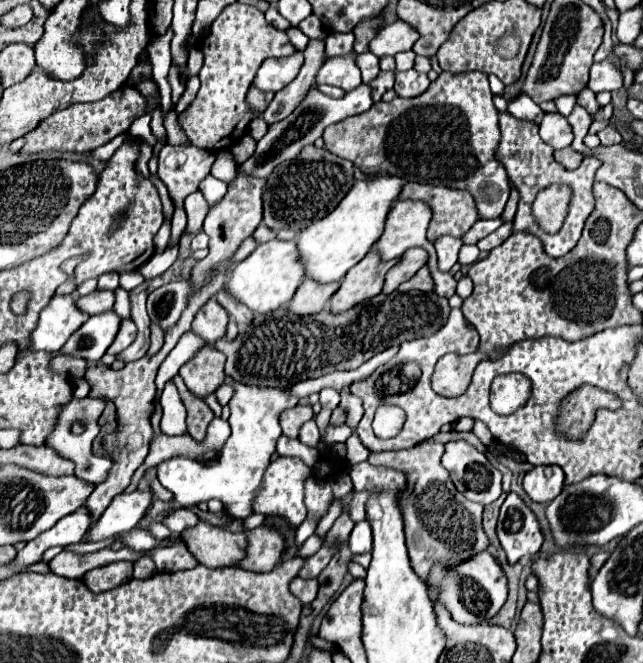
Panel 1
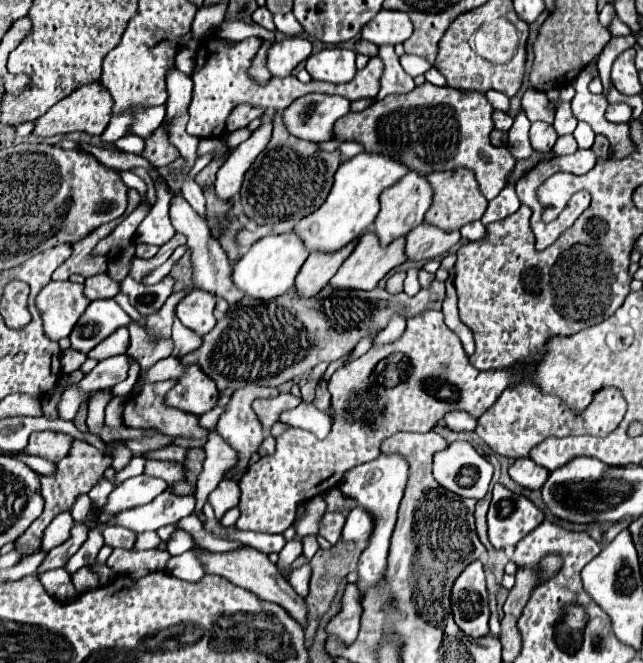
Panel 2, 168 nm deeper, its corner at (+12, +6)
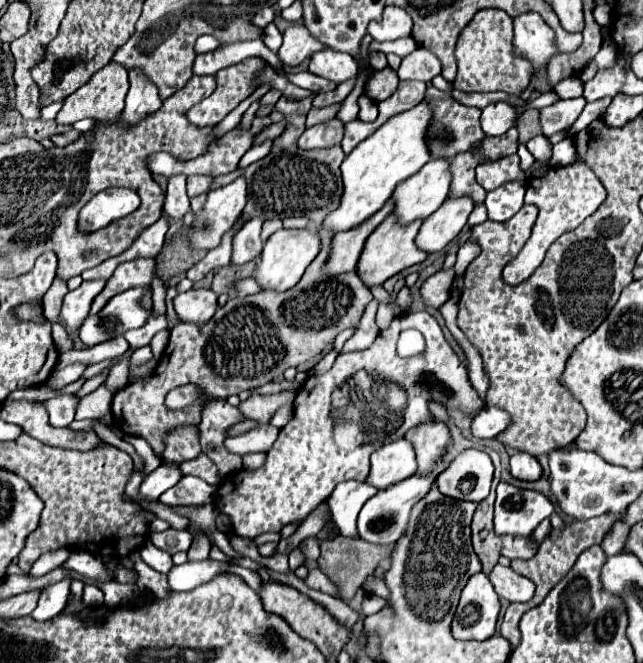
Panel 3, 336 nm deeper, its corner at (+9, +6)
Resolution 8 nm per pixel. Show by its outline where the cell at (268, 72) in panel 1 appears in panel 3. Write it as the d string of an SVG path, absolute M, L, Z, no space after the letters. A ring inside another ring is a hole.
M293 24L283 32L283 46L277 54L285 66L299 66L305 58L311 58L323 48L325 46L319 40L311 38L303 24Z

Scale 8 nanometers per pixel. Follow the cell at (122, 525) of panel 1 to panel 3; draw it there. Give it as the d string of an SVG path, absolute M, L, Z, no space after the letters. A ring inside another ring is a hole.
M159 466L151 474L147 474L139 486L139 496L145 500L159 500L159 496L173 488L181 478L179 468L169 468L169 466Z

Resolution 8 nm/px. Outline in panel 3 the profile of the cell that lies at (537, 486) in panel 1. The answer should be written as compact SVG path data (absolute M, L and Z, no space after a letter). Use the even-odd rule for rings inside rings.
M517 452L515 456L511 456L511 474L513 474L515 478L519 478L519 480L535 482L535 480L541 478L543 468L541 468L541 464L537 462L535 456Z

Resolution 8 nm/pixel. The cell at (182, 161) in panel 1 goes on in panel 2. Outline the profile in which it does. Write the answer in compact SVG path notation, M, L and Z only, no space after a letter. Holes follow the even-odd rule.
M150 106L150 108L136 108L136 110L124 110L122 114L114 114L108 128L100 136L102 142L110 144L118 136L134 134L148 138L164 120L166 106Z

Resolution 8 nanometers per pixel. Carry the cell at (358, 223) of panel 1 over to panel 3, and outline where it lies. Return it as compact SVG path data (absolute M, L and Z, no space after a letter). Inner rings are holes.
M425 102L417 104L415 108L401 112L389 118L381 128L377 128L369 138L365 138L357 148L343 160L341 174L343 174L343 196L337 206L325 220L323 228L331 234L351 230L371 218L383 204L391 198L393 188L413 176L415 172L425 166L431 156L427 156L425 144L425 130L429 126L431 112Z

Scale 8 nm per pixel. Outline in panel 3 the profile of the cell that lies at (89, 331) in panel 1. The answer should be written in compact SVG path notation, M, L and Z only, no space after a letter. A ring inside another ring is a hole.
M131 288L113 296L99 314L85 318L79 328L79 338L83 346L95 346L115 336L121 336L125 330L139 328L145 324L149 310L143 310L137 300L143 296L145 288Z

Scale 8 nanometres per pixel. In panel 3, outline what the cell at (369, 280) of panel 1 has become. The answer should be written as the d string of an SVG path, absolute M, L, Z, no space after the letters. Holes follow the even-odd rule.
M387 216L385 222L381 226L377 226L377 230L367 238L365 248L361 252L361 258L359 258L359 264L357 264L357 276L363 280L363 284L367 288L379 286L387 278L395 276L397 272L401 272L413 264L419 264L427 258L427 252L421 252L413 242L417 232L419 232L419 226L421 226L421 220L411 222L407 226L399 226L395 216Z

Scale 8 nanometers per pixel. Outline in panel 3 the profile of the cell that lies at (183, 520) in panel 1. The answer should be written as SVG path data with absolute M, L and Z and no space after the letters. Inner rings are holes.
M323 502L313 510L306 520L287 539L281 539L274 554L288 555L293 549L299 547L302 541L315 537L323 529L331 511L327 503Z

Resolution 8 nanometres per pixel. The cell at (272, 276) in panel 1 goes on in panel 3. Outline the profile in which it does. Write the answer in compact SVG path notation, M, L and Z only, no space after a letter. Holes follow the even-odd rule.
M303 228L303 230L277 230L275 234L269 236L269 240L263 246L263 252L259 256L257 262L257 270L255 270L255 280L261 286L261 290L273 290L273 292L287 292L289 288L293 288L303 272L307 270L307 266L315 260L315 256L319 254L319 234Z

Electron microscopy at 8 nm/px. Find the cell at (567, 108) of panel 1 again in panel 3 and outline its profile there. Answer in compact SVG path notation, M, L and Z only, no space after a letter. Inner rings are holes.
M577 76L565 78L565 80L561 80L561 82L555 86L555 92L557 92L561 98L581 96L581 94L583 94L583 82L581 82Z

